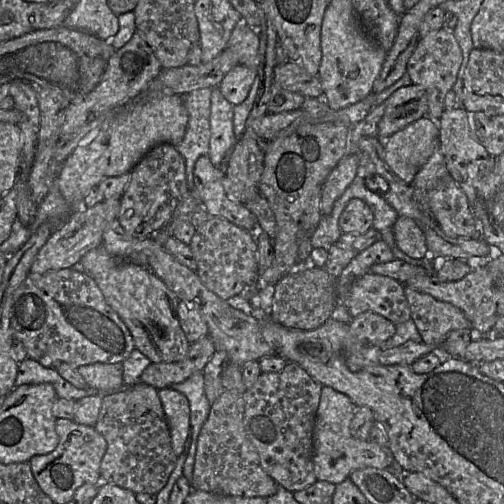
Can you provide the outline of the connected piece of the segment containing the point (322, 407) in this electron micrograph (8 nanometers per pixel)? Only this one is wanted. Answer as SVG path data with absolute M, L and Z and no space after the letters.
M329 386L322 387L313 431L313 465L318 480L337 485L357 469L389 469L394 462L389 447L382 447L371 440L360 440L352 435L350 423L356 409L357 406L346 394Z

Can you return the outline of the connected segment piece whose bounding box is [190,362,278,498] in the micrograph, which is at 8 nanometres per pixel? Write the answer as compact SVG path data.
M228 362L221 375L222 391L210 406L198 439L190 483L192 491L222 496L267 498L277 492L277 483L263 470L255 446L247 436L243 422L245 386L242 367Z

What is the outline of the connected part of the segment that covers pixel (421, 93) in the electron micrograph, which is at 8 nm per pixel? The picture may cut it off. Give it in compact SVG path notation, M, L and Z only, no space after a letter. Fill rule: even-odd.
M413 83L397 89L385 104L384 115L378 124L378 137L383 141L427 115L428 111L425 89Z

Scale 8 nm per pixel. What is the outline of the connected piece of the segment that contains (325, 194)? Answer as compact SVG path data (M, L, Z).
M346 154L345 157L331 171L322 188L321 213L329 215L336 200L343 195L345 190L354 180L359 164L356 154Z

